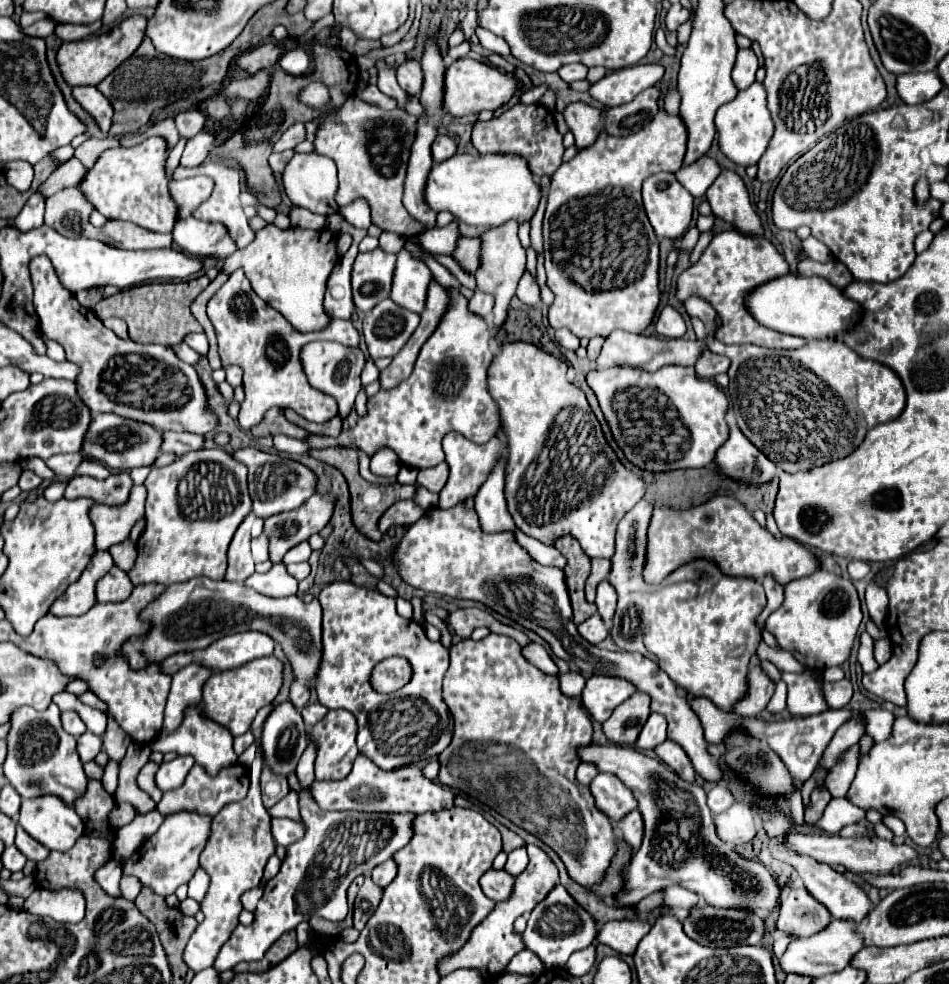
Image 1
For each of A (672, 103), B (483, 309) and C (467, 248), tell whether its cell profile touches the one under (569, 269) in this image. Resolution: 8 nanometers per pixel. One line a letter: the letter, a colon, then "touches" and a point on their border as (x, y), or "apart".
A: touches (669, 113)
B: apart
C: apart

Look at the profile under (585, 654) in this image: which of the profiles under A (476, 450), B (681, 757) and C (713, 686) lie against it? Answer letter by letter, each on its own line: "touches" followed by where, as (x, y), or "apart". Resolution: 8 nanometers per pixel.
A: touches (450, 507)
B: touches (686, 754)
C: touches (658, 665)

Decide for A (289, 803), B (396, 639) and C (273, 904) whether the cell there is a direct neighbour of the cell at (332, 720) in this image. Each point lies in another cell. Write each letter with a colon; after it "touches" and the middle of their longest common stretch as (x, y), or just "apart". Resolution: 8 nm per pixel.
A: apart
B: touches (356, 723)
C: touches (314, 758)

